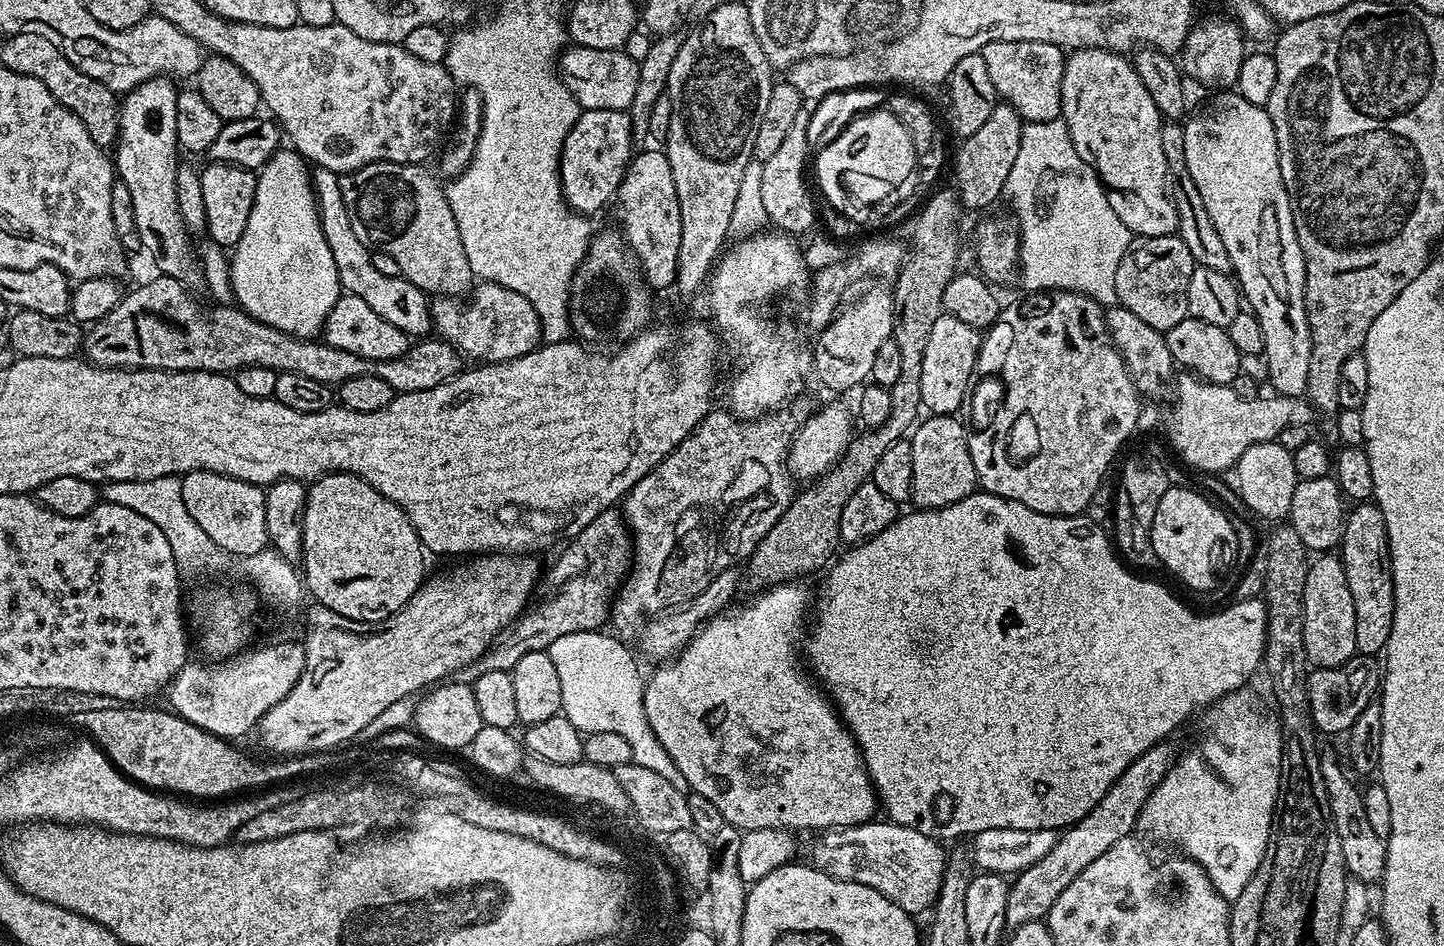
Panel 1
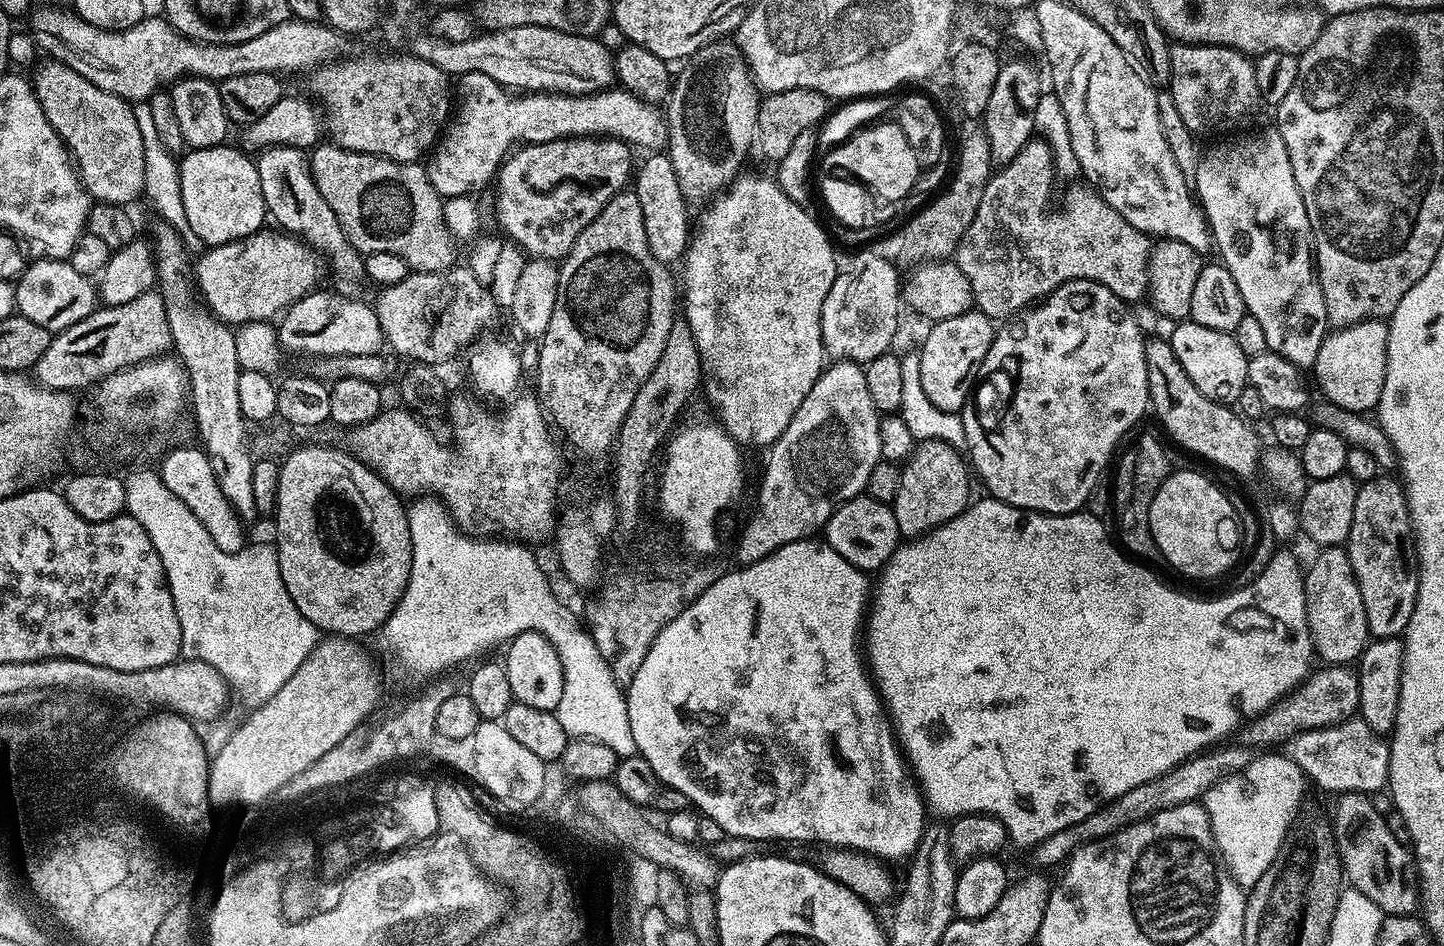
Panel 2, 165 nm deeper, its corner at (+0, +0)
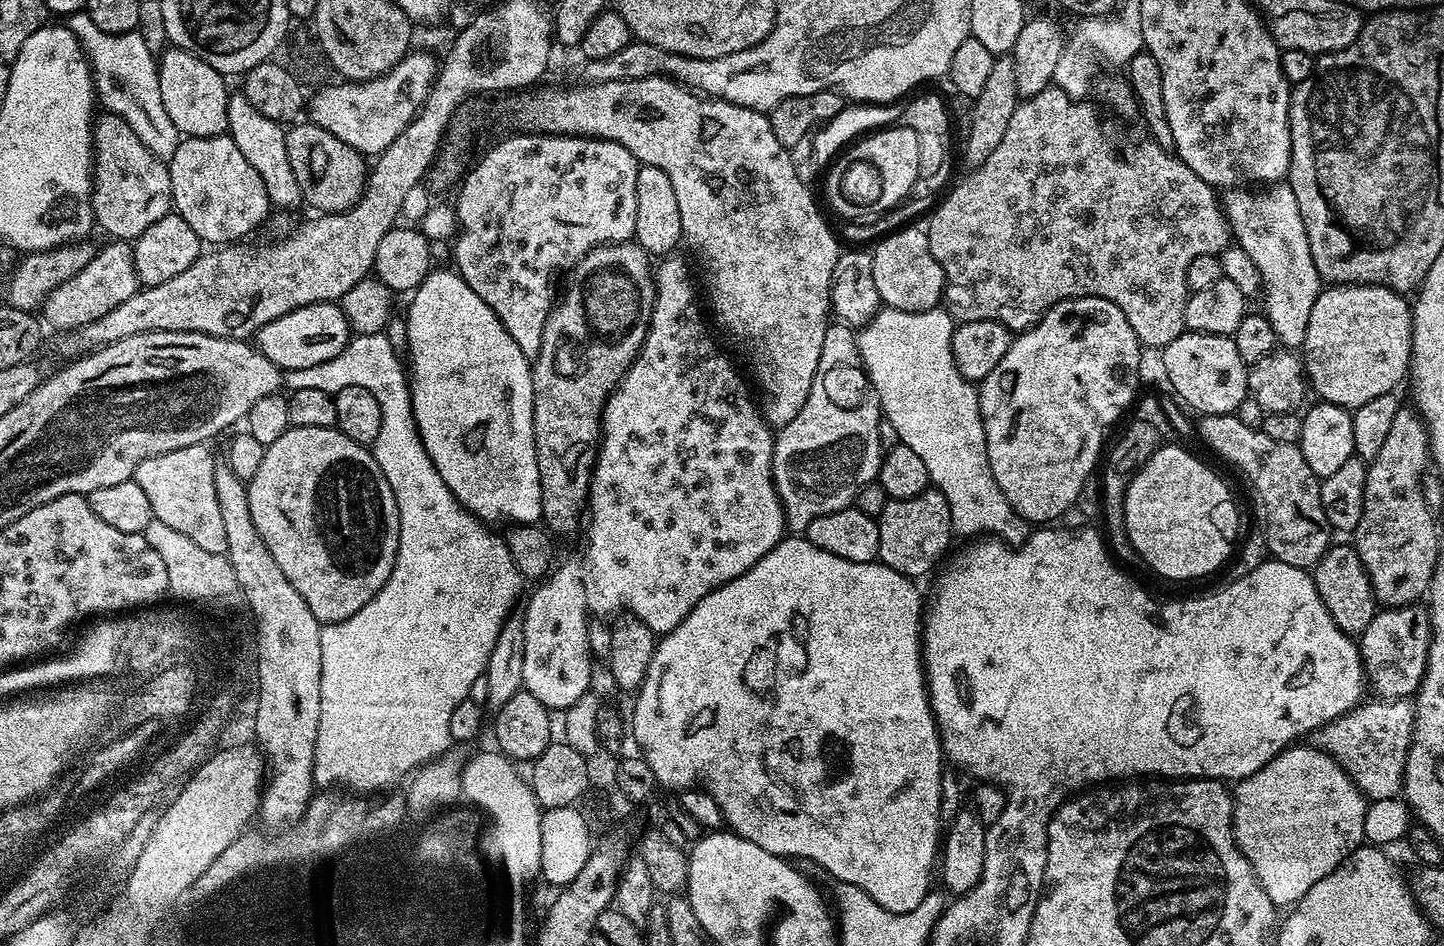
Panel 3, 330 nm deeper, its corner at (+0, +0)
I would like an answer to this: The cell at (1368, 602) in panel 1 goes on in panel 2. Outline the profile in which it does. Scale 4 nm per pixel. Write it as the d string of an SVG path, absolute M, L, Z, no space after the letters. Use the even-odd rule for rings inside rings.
M1377 474L1373 480L1363 481L1357 487L1354 522L1350 522L1346 541L1352 573L1362 594L1362 606L1366 606L1368 630L1376 638L1396 638L1403 633L1410 622L1410 614L1414 614L1420 581L1408 497L1403 483L1392 479L1396 478Z

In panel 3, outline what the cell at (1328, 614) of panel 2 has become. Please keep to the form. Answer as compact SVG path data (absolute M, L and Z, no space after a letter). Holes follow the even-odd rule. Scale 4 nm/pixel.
M1333 543L1329 547L1328 553L1314 565L1311 573L1312 581L1316 583L1318 594L1328 610L1334 622L1347 636L1359 638L1370 626L1370 622L1375 618L1378 605L1376 596L1372 593L1372 583L1366 574L1366 570L1360 561L1355 547L1351 543Z

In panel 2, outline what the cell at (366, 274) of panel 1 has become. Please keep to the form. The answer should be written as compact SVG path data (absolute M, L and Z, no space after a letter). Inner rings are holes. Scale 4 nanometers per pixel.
M275 144L272 148L263 149L255 161L258 178L262 182L262 198L267 215L271 219L273 216L283 231L300 237L321 253L328 252L338 267L352 268L355 264L357 267L362 260L361 253L346 238L326 198L318 194L318 186L314 186L314 178L308 171L309 157L301 149L291 148L289 144Z

